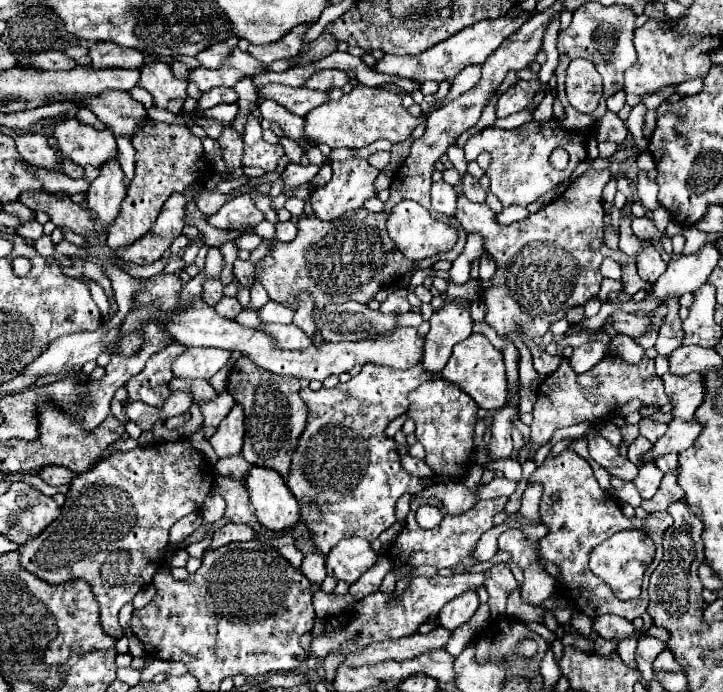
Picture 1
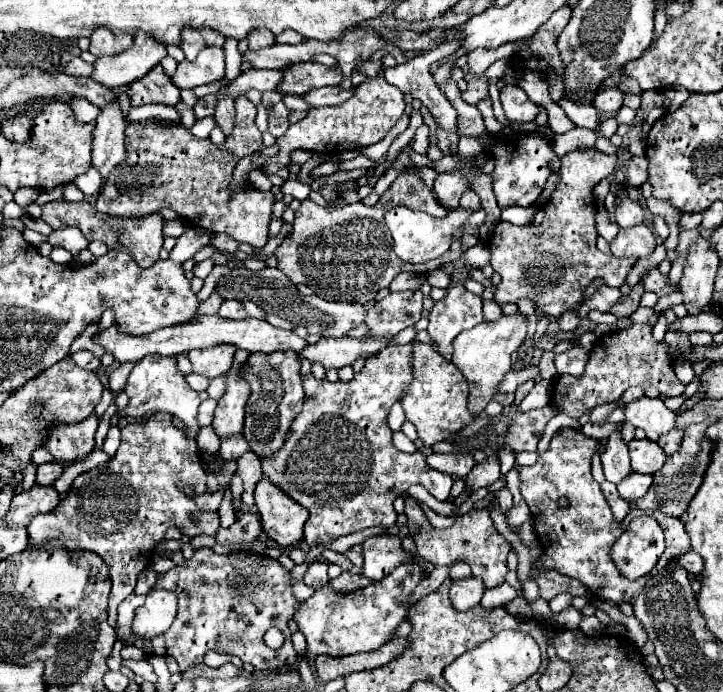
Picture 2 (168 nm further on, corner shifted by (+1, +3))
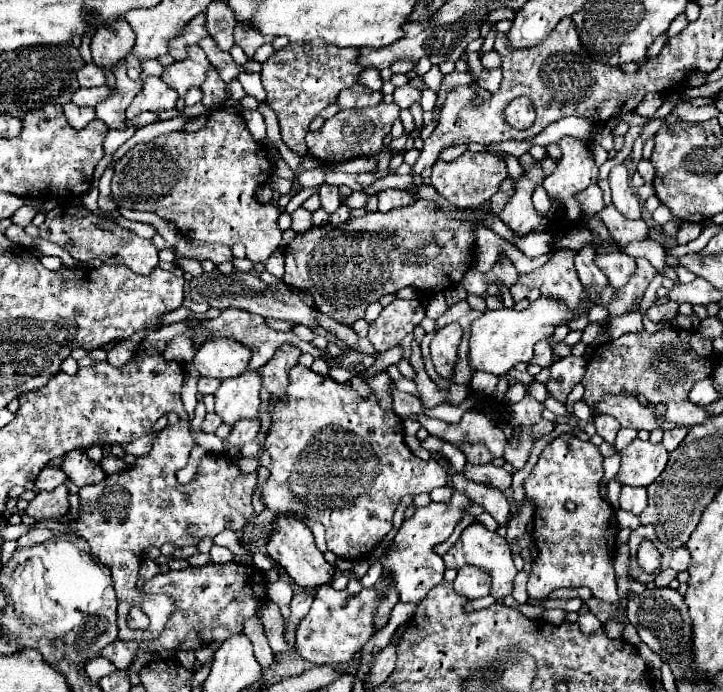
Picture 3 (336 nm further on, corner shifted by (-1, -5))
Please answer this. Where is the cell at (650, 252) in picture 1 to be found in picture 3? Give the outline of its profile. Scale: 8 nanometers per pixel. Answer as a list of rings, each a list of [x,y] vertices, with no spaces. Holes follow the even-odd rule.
[[[613,205],[605,207],[599,217],[603,219],[603,223],[607,225],[611,237],[617,241],[617,245],[627,245],[631,241],[643,241],[649,237],[649,227],[643,219],[637,219],[637,221],[631,221],[631,219],[625,219]]]

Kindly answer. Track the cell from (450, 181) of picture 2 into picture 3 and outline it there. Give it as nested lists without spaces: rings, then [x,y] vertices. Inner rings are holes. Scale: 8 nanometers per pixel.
[[[465,151],[455,161],[435,161],[431,185],[437,189],[439,195],[443,195],[451,205],[459,209],[481,209],[485,203],[489,203],[491,195],[497,191],[501,179],[507,179],[507,167],[501,157],[489,155],[489,153],[473,153]]]

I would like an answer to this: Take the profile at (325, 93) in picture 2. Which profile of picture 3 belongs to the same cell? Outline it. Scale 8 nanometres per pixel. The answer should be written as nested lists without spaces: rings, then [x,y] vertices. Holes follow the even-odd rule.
[[[353,85],[351,89],[345,89],[337,97],[337,107],[339,109],[363,109],[381,103],[383,93],[381,91],[371,91],[363,85]]]

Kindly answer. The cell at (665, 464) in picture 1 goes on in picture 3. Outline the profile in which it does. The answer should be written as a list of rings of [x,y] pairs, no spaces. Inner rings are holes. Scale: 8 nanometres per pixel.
[[[677,427],[677,429],[671,429],[671,431],[665,431],[663,433],[663,447],[671,453],[673,449],[677,449],[679,447],[679,443],[685,439],[685,435],[687,435],[687,427]]]

